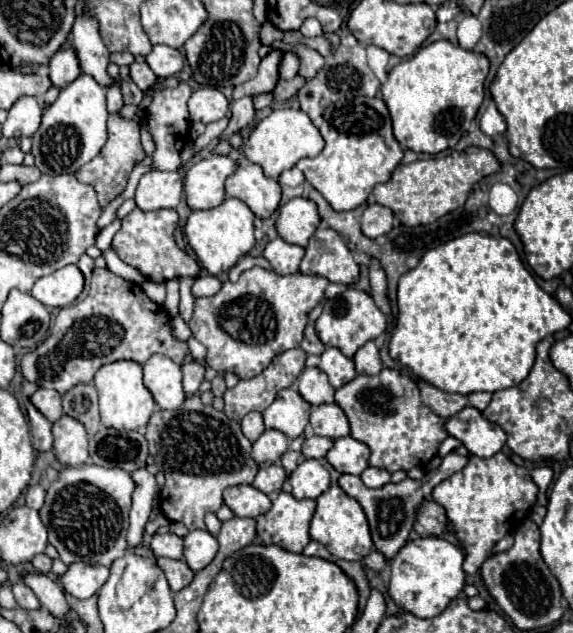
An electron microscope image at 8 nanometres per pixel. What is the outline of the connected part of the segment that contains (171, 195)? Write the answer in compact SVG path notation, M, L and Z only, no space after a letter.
M151 170L141 176L135 190L135 202L143 212L177 208L181 198L183 198L183 178L179 172Z

